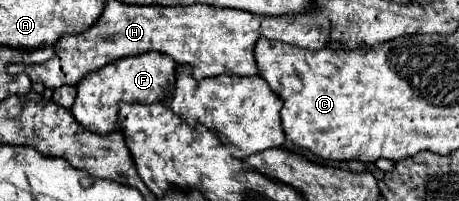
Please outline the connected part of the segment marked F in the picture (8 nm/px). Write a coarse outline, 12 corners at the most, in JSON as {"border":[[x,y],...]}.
{"border":[[164,53],[124,57],[76,85],[74,119],[118,131],[120,103],[156,103],[172,89]]}

